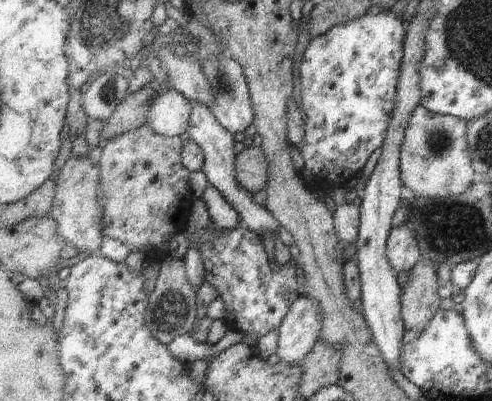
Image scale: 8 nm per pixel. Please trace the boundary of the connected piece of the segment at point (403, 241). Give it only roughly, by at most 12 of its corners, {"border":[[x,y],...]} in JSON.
{"border":[[393,228],[386,256],[397,273],[412,271],[421,260],[415,230]]}

